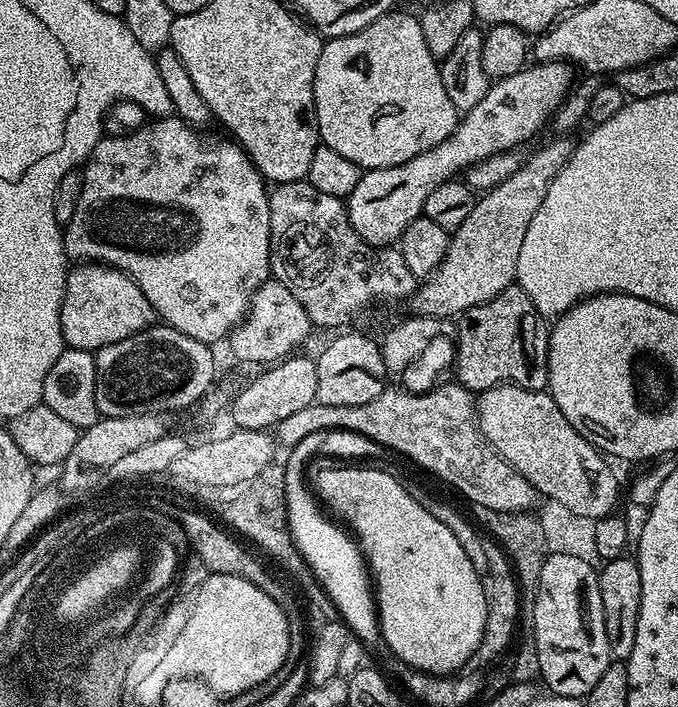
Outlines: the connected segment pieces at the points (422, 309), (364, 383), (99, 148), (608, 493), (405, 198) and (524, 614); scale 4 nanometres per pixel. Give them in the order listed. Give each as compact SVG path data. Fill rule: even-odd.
M560 138L564 140L552 140L549 144L544 144L529 160L525 159L521 163L518 170L514 170L514 174L510 174L510 178L506 178L498 186L494 186L488 192L483 193L477 199L474 210L470 210L470 214L466 218L466 222L462 222L462 226L458 226L456 231L451 233L448 238L448 249L446 250L446 258L442 258L442 262L428 276L423 277L419 281L418 287L410 297L411 311L418 316L435 316L437 318L452 318L459 317L460 313L470 310L479 304L485 304L493 300L498 294L502 294L502 290L513 287L516 279L516 271L518 270L518 254L522 251L522 238L526 238L526 226L530 226L530 218L534 218L534 214L538 214L538 206L542 206L542 198L546 198L546 190L550 190L550 182L554 182L554 178L562 170L562 166L572 157L573 141L568 141L568 138Z
M348 332L345 336L334 337L321 350L320 356L315 357L315 362L318 370L316 399L326 406L362 406L362 402L370 402L370 398L378 398L378 394L384 392L384 379L390 376L379 343L360 332Z
M175 115L153 119L144 123L136 132L125 136L105 135L96 143L94 150L83 165L84 181L82 182L82 198L78 198L78 206L63 229L64 253L72 262L95 262L111 264L120 272L125 272L135 284L146 294L150 306L157 317L174 330L182 330L182 334L190 334L190 338L198 338L198 342L209 346L223 341L232 335L232 329L243 320L252 302L252 295L269 279L272 263L270 262L270 206L268 205L269 189L260 171L252 165L252 159L244 153L244 149L231 139L223 138L215 144L212 140L203 140L197 129Z
M499 384L493 388L487 388L486 391L479 393L478 399L475 401L476 419L480 426L480 432L488 439L489 444L498 455L502 457L507 464L514 465L525 478L527 478L532 487L536 489L541 497L560 502L569 510L574 510L576 514L585 515L594 521L602 519L604 516L613 515L617 511L616 499L620 496L620 488L616 485L616 476L612 473L612 468L607 464L609 461L602 455L600 449L595 448L586 438L582 438L578 434L578 430L574 430L574 426L570 426L570 422L566 422L566 418L562 414L562 410L558 410L558 406L552 401L551 395L547 391L535 392L529 388L519 388L517 384Z
M567 62L529 63L518 74L505 80L495 81L489 87L486 98L482 98L482 102L478 102L478 106L474 106L474 110L463 113L462 119L457 123L451 136L447 140L438 142L438 146L434 146L430 150L410 158L410 162L402 162L398 166L367 169L361 175L358 186L354 186L354 190L346 198L348 221L352 229L367 244L395 245L400 239L402 230L406 230L406 226L410 226L410 222L414 222L414 218L418 218L423 213L426 198L434 191L434 186L465 173L473 164L482 162L494 154L519 149L519 144L526 143L547 120L549 123L550 117L574 87L572 72L574 73L573 65Z
M473 505L472 512L475 521L494 536L495 541L504 549L505 555L513 565L513 571L517 577L517 583L521 589L521 625L518 634L520 646L516 652L512 670L513 679L517 683L533 683L540 675L538 666L538 652L536 635L533 632L531 622L533 620L534 602L536 601L537 582L540 580L542 566L550 555L544 540L541 522L533 513L504 512L492 510L490 507Z

